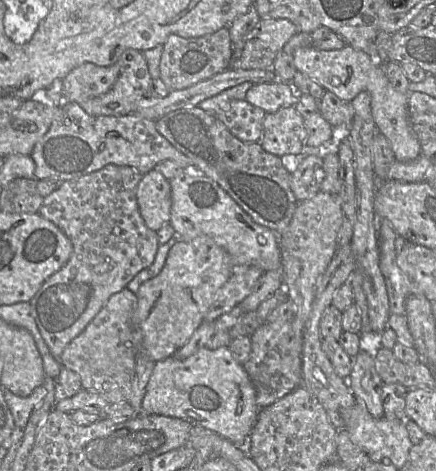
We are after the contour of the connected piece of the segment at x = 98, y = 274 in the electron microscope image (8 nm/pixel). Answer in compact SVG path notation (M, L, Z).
M108 164L100 170L94 171L79 178L65 180L63 184L51 194L43 198L43 203L39 211L37 212L45 219L52 222L57 226L71 241L73 246L72 254L66 264L61 267L57 272L52 274L40 287L37 293L30 301L32 316L41 332L41 335L47 344L52 356L60 360L60 356L65 347L78 336L85 327L93 320L93 318L99 313L99 311L107 303L108 299L115 293L121 291L127 286L127 284L135 277L135 275L142 269L150 266L156 256L159 242L157 239L157 232L148 228L139 212L136 190L137 186L142 178L142 174L137 170L128 166L118 166L114 164Z

